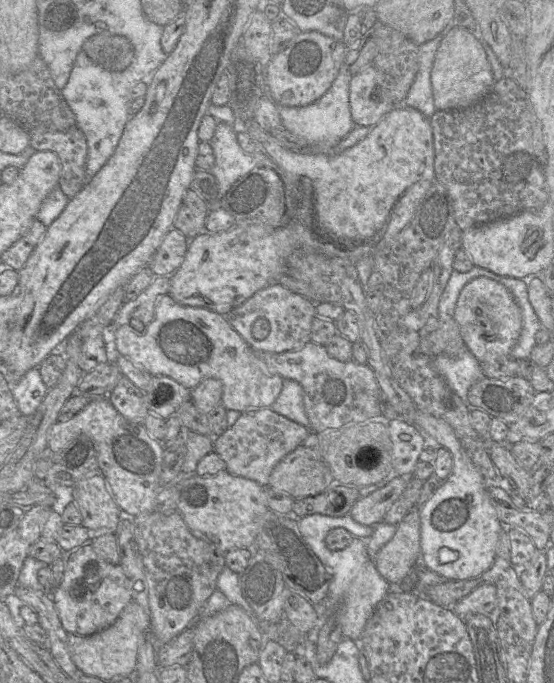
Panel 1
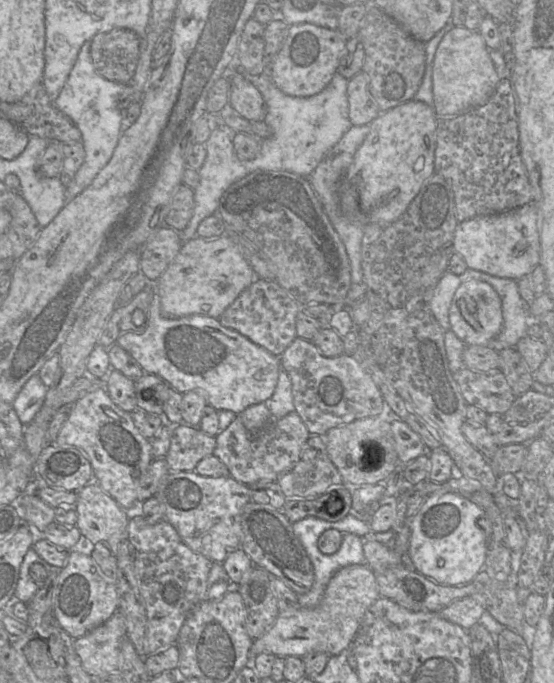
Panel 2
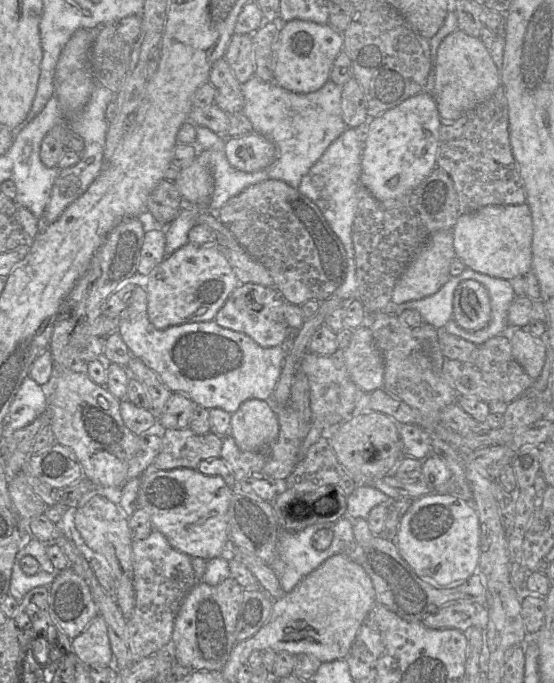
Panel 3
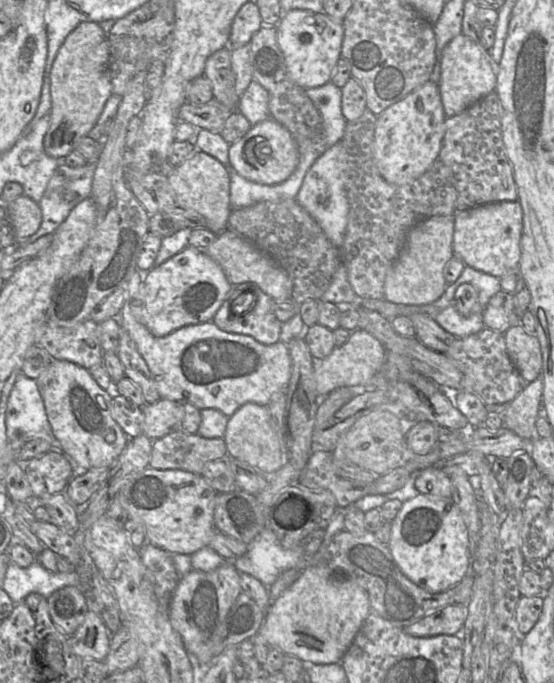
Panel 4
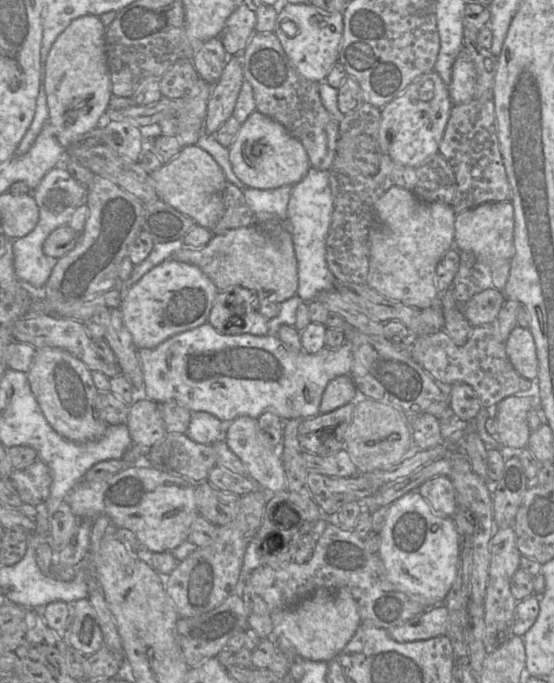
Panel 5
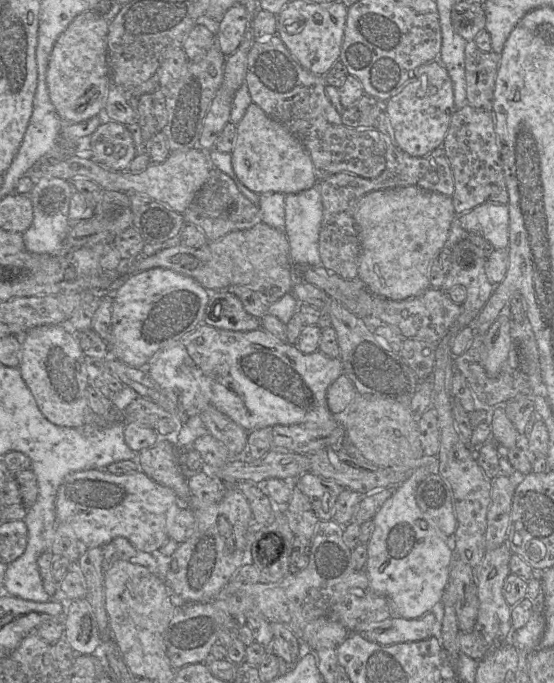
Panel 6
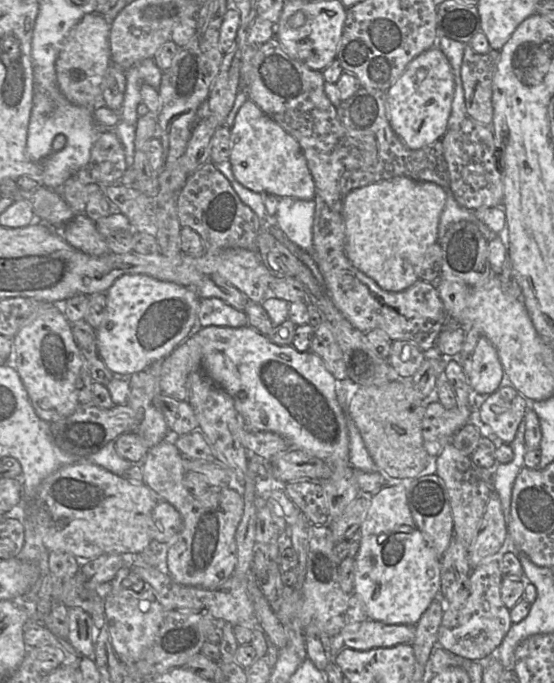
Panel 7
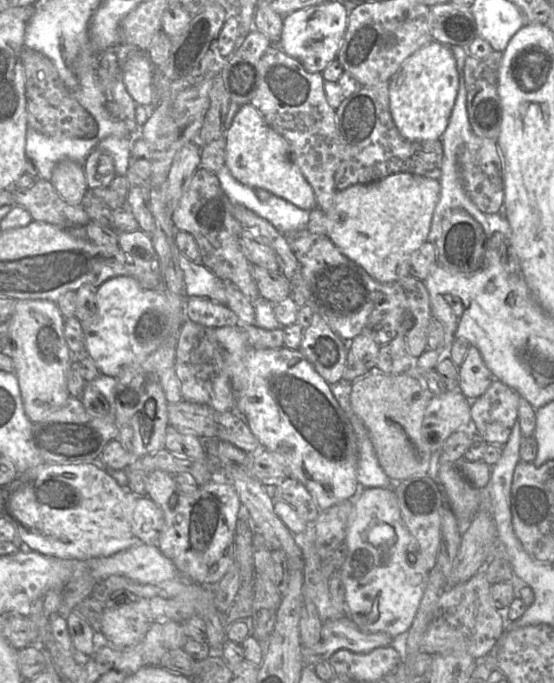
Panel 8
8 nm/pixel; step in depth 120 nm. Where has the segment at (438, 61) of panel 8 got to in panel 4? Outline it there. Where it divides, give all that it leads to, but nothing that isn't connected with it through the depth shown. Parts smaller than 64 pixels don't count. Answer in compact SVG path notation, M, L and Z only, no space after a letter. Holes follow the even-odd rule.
M430 80L385 109L377 116L373 140L373 156L380 175L388 183L405 185L426 172L438 159L445 120L438 84Z

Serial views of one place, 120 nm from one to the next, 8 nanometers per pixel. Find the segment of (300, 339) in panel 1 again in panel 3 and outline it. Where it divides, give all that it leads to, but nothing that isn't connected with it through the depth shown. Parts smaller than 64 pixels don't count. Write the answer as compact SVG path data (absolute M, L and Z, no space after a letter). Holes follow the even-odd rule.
M254 283L239 284L213 320L223 328L246 334L262 347L281 346L286 344L292 330L284 316L286 303L288 302L275 287Z

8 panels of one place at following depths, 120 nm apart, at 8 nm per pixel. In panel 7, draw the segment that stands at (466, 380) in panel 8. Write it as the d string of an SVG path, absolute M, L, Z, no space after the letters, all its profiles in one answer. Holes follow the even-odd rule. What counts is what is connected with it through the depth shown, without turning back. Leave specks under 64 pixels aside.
M484 336L479 339L470 358L462 360L473 393L488 396L506 383L506 376L493 344Z

